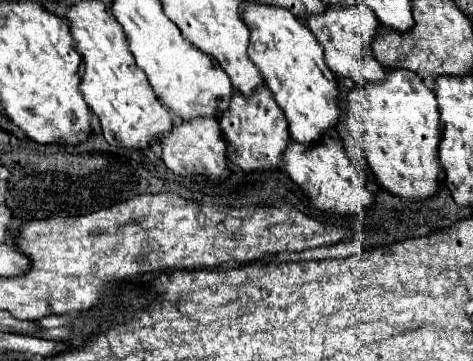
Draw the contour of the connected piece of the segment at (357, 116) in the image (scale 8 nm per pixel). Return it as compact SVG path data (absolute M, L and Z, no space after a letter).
M386 70L386 80L382 84L368 84L366 88L352 88L348 94L348 122L354 130L358 126L362 132L362 148L366 152L368 164L376 180L388 192L396 194L402 202L424 202L432 198L440 188L440 114L436 104L436 94L426 88L426 84L408 70Z

